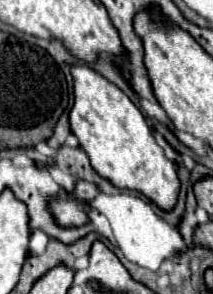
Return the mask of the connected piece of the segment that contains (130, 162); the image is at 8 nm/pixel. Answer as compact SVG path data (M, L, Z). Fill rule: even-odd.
M73 64L71 76L75 102L69 112L69 124L71 132L79 140L79 146L91 158L91 166L103 178L109 178L117 188L137 190L159 204L163 210L171 210L177 202L179 178L173 162L155 142L151 128L139 108L123 90L119 90L87 64Z

